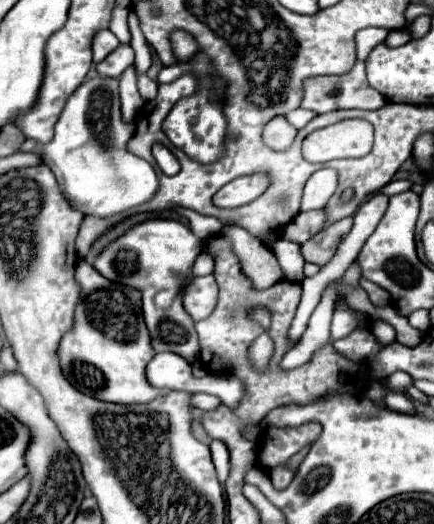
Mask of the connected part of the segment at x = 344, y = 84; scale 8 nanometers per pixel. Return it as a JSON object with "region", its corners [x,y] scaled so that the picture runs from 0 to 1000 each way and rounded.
{"region":[[[823,116],[818,128],[795,143],[744,143],[703,155],[703,185],[694,204],[721,208],[730,216],[753,216],[763,208],[878,208],[887,200],[887,185],[850,166],[841,147],[841,120]]]}

